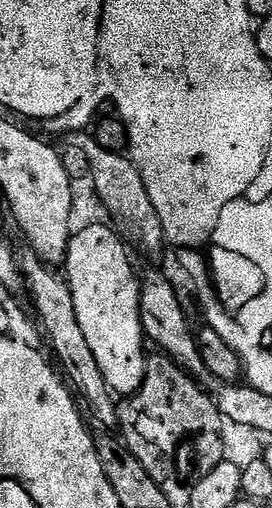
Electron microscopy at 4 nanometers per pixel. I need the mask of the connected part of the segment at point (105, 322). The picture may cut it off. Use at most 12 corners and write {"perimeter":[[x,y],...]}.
{"perimeter":[[120,234],[69,237],[66,281],[109,391],[143,381],[146,339]]}

